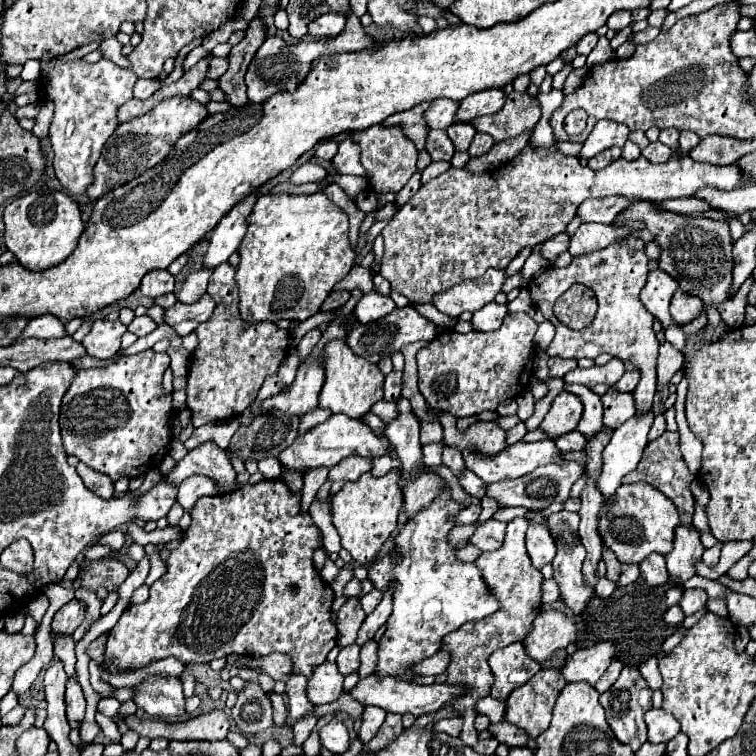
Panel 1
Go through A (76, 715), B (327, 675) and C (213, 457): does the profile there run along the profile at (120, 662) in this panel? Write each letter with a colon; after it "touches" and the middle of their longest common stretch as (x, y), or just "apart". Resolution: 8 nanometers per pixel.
A: apart
B: touches (314, 669)
C: touches (229, 491)

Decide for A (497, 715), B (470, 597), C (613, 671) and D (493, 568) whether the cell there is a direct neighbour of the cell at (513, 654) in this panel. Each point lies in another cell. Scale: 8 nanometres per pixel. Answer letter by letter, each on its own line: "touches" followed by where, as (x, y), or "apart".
A: touches (497, 698)
B: apart
C: apart
D: touches (490, 666)

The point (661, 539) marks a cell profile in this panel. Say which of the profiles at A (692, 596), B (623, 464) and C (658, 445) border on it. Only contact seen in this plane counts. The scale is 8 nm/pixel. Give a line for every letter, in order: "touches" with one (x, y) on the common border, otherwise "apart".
A: apart
B: touches (611, 503)
C: touches (662, 493)

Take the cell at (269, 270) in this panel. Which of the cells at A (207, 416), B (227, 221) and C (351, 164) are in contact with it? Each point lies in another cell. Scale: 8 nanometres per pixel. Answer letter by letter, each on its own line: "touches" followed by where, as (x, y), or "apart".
A: touches (238, 305)
B: touches (247, 224)
C: apart

